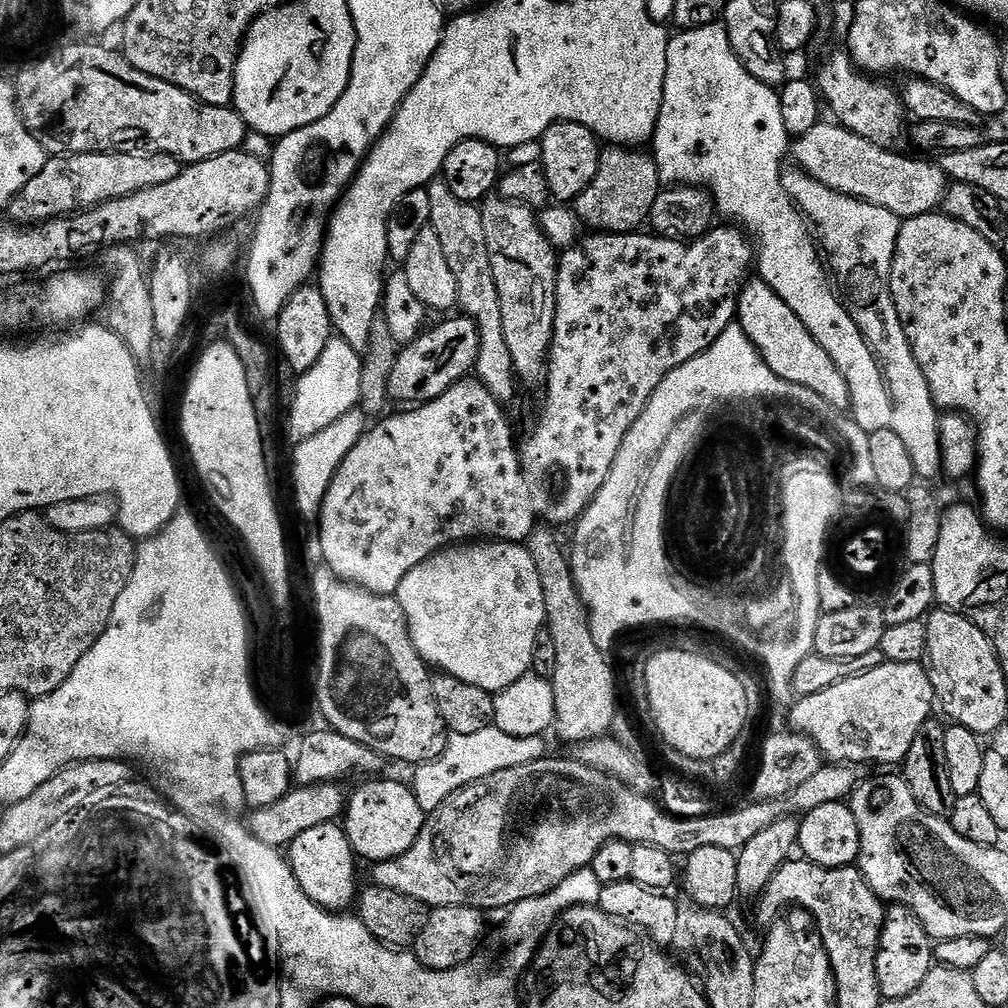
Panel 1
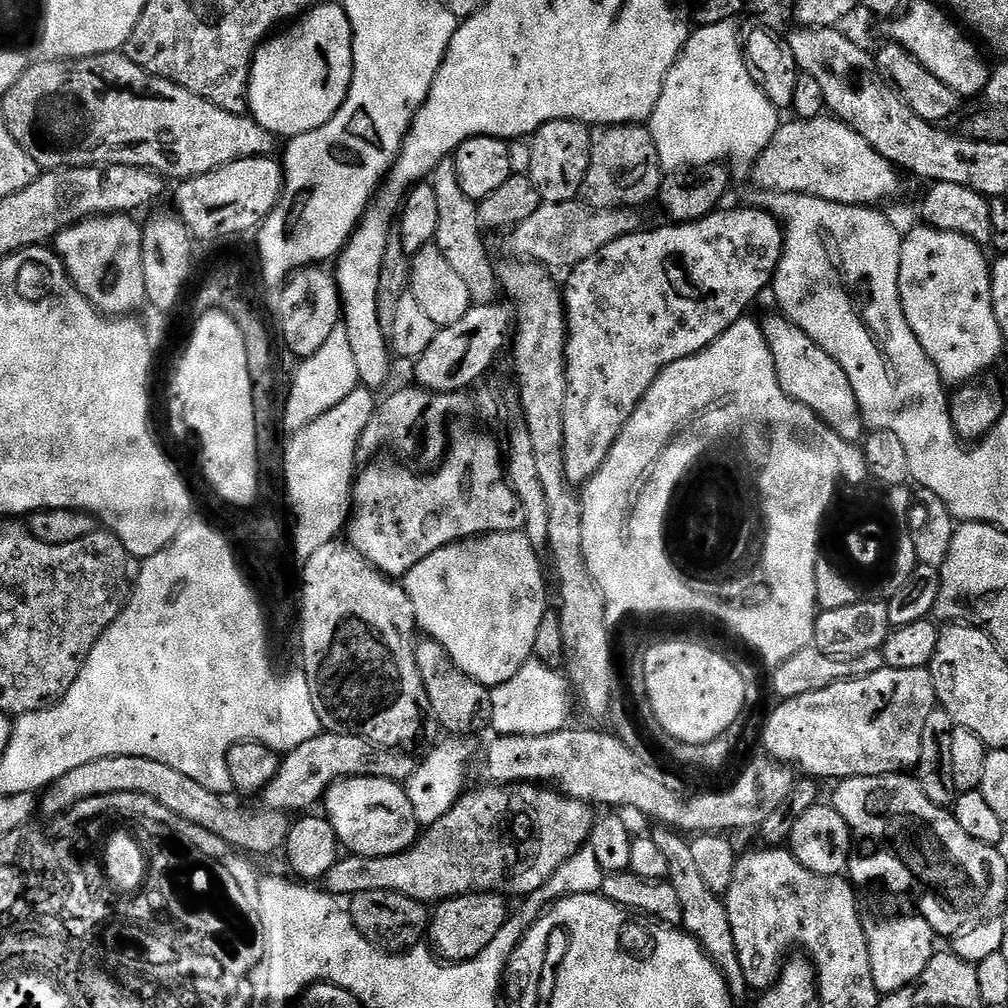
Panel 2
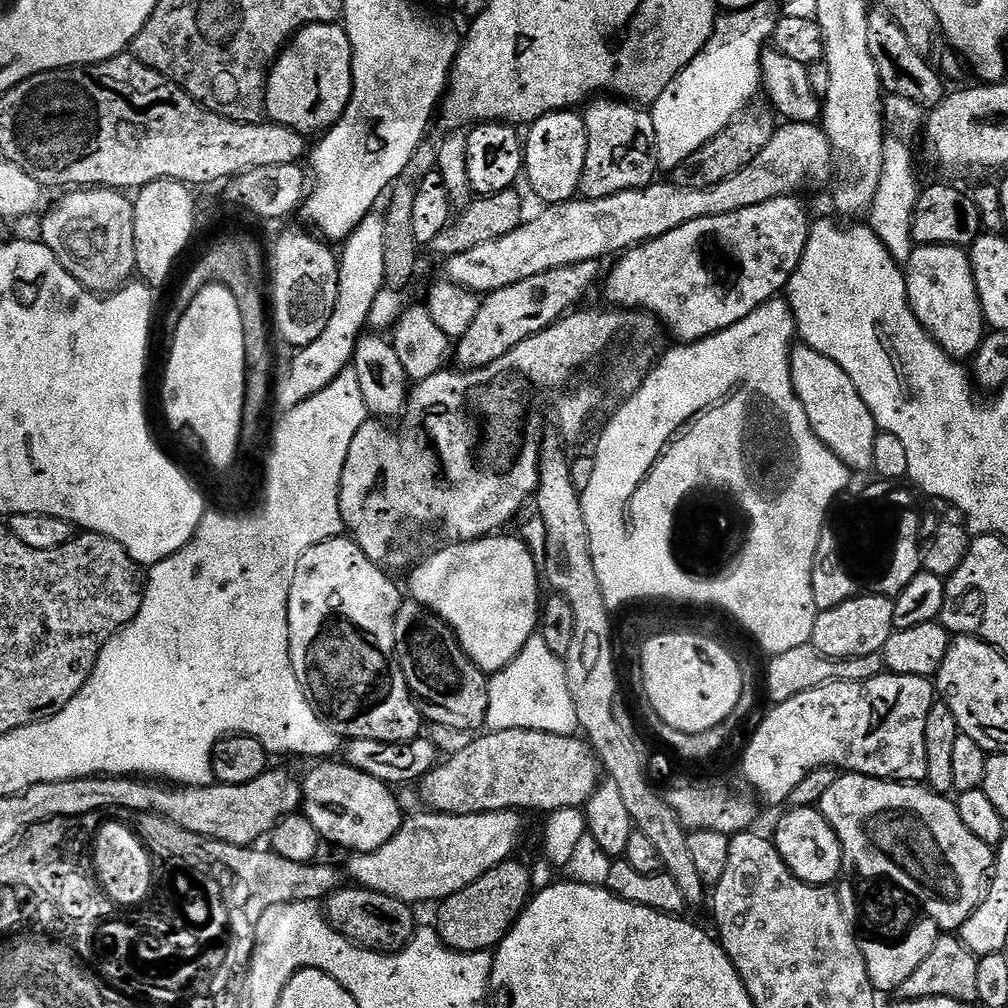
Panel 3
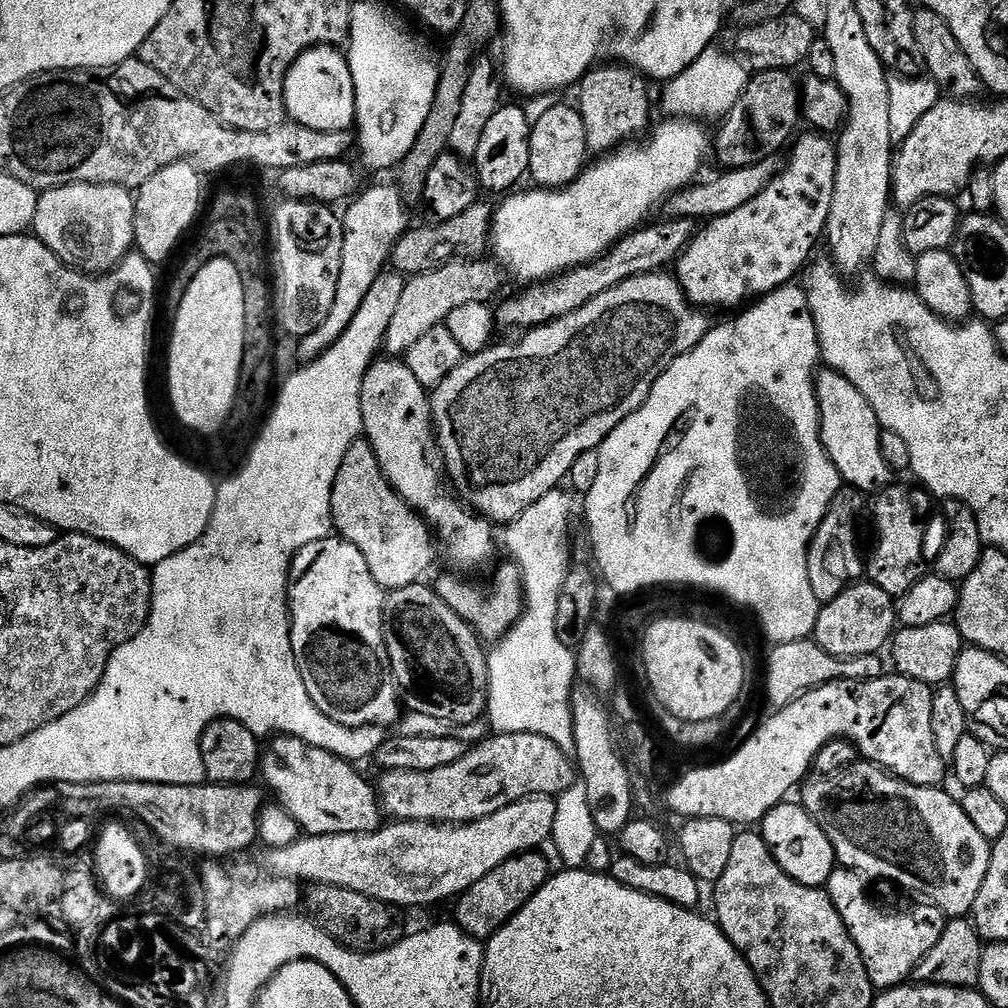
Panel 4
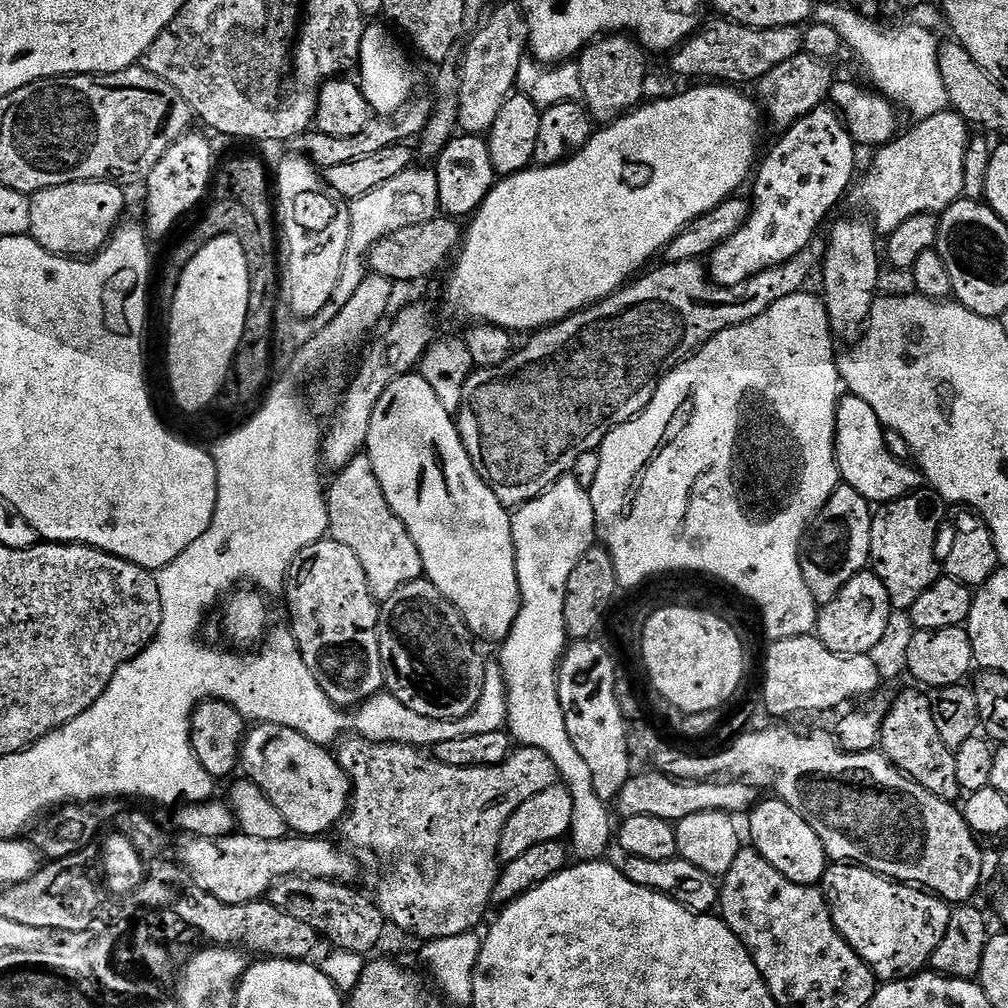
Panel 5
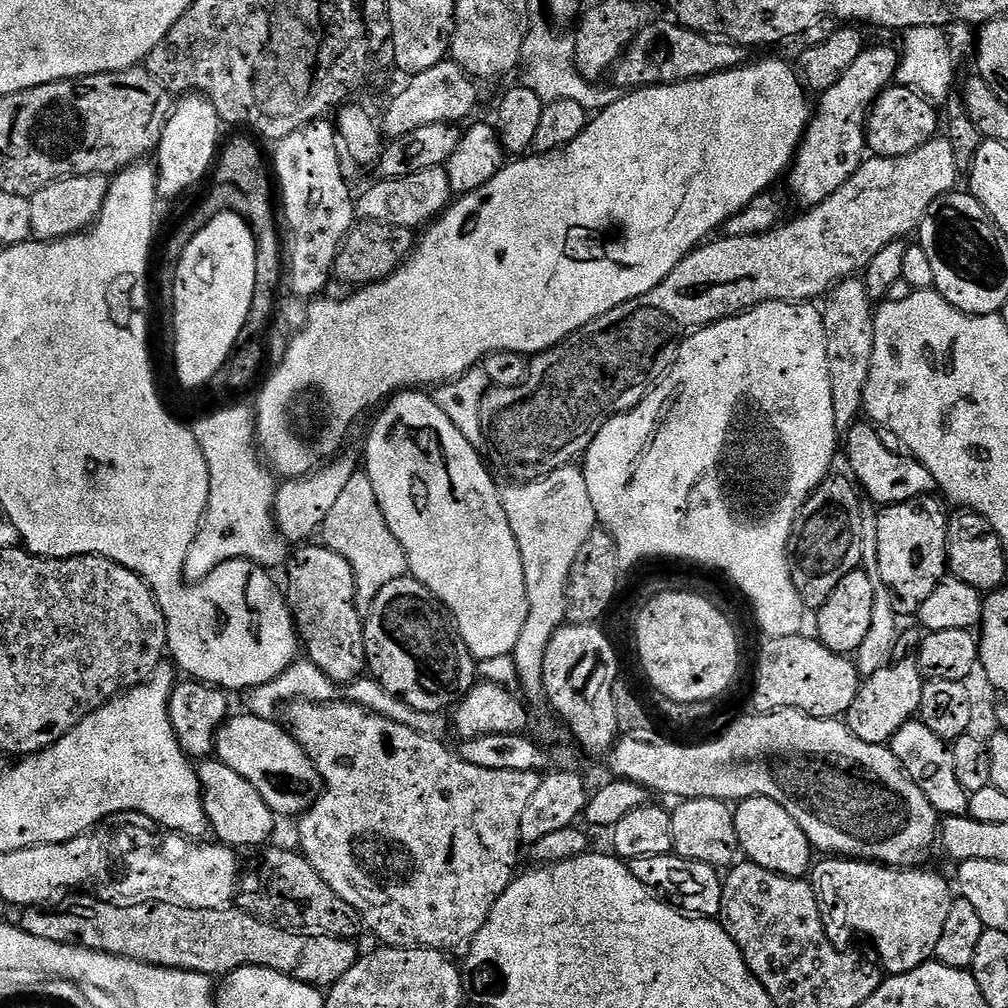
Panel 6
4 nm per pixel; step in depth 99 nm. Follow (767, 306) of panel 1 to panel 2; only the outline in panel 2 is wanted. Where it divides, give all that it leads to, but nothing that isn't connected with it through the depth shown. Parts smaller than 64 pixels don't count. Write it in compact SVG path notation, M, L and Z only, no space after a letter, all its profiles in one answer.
M783 314L775 315L762 320L762 327L784 393L799 404L806 405L812 415L824 420L835 434L849 441L863 441L866 425L858 406L856 388L850 386L846 370L842 370L842 366L838 366L838 362L834 362L834 358L830 358L830 354L826 354L826 350L822 350L822 346L818 346L810 334L806 334L806 330L794 326L794 322L790 322Z

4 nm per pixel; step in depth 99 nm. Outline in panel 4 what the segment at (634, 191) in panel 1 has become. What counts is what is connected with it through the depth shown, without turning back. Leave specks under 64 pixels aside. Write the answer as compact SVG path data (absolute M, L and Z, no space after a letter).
M608 62L593 68L580 79L578 107L582 114L582 122L586 122L586 142L589 153L611 153L640 138L636 136L643 137L649 131L648 119L652 116L652 108L648 105L649 81L644 78L628 80L628 76L630 77L629 69Z

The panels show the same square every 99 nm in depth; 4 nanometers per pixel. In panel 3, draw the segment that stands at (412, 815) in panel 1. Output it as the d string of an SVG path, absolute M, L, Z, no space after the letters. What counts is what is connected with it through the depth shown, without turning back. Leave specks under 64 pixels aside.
M316 762L305 776L302 776L304 799L302 815L318 830L321 841L349 848L349 853L373 852L394 834L405 822L406 814L400 809L400 800L393 789L378 778L370 778L362 770L354 770L346 762Z

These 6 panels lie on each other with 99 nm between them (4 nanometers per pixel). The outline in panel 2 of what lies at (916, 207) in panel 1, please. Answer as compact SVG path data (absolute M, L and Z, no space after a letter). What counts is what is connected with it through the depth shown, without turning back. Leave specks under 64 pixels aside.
M831 115L813 120L790 119L781 123L774 138L754 162L752 176L757 189L766 192L793 192L817 196L826 202L880 206L883 200L900 192L900 176L892 164L862 134Z

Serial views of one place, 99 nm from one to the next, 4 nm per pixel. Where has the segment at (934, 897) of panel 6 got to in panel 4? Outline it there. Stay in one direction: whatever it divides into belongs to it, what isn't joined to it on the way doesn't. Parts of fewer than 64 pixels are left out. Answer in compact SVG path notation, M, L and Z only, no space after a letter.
M837 866L830 874L826 891L854 946L858 946L862 954L862 962L866 966L866 974L873 989L899 988L911 977L918 962L922 962L922 958L930 954L931 948L938 943L938 938L942 938L945 914L927 902L920 902L917 908L908 908L905 912L883 912L868 901L863 882L865 883L851 868Z

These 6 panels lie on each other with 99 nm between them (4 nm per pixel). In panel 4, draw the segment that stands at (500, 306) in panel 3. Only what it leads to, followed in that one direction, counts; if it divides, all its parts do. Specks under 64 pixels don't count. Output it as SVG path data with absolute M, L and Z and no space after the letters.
M664 220L662 224L649 223L637 231L629 232L613 248L589 264L581 264L578 268L571 268L569 272L561 272L559 276L554 276L550 280L527 285L520 290L524 292L510 297L500 309L495 309L497 325L501 329L541 328L543 324L549 324L550 321L562 318L566 314L574 314L578 306L586 306L586 302L598 298L598 294L606 294L606 290L630 278L645 276L648 272L658 272L675 265L680 255L688 249L688 243L695 238L698 224L695 220Z

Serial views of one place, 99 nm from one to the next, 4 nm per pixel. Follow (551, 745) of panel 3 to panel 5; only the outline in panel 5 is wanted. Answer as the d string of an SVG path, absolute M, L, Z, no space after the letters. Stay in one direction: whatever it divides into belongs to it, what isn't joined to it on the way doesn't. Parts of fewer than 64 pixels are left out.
M352 738L356 740L345 739L339 745L338 761L344 773L348 776L349 783L352 784L352 803L348 805L348 815L344 817L339 825L338 832L344 835L343 843L347 845L353 853L373 852L382 863L388 864L382 872L382 876L376 880L376 892L374 899L377 906L384 915L385 921L396 928L401 928L404 932L409 932L412 936L417 936L420 942L437 940L438 938L454 938L454 934L466 934L467 932L479 929L479 924L483 922L484 915L492 901L492 891L496 885L496 879L500 876L502 867L498 859L498 845L500 835L504 832L506 822L522 802L534 798L534 794L542 794L542 790L554 787L558 782L558 773L556 768L550 762L546 754L542 754L537 748L517 747L512 753L504 759L498 766L478 766L477 768L455 768L446 766L438 762L435 758L423 756L420 752L415 752L408 744L371 744L368 738Z

